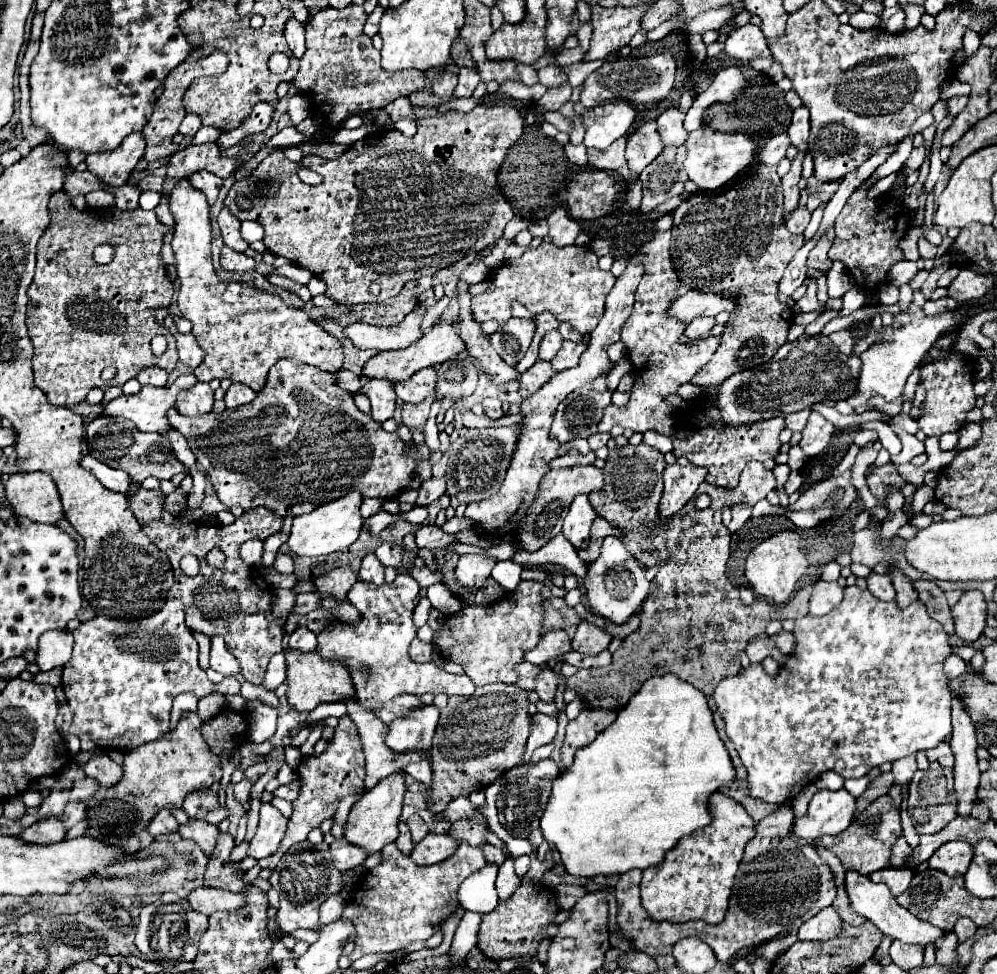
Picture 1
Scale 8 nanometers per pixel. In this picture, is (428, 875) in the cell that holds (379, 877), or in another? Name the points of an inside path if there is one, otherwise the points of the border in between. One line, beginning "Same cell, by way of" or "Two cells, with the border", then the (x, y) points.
Same cell, by way of (405, 876)

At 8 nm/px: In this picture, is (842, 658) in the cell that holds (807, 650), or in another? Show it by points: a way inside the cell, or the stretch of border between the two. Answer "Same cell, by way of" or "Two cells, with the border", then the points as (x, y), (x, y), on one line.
Same cell, by way of (821, 657)

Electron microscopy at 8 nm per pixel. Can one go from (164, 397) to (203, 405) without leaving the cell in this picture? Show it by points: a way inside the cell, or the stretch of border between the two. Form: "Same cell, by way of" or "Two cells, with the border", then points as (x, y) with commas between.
Two cells, with the border (175, 408), (175, 401), (177, 395), (183, 389), (188, 389), (192, 386), (195, 386), (199, 381)

